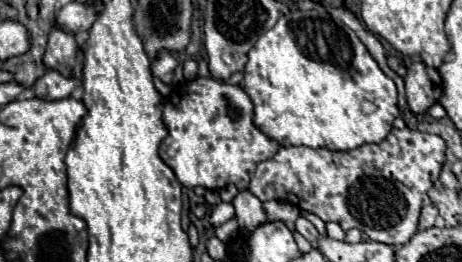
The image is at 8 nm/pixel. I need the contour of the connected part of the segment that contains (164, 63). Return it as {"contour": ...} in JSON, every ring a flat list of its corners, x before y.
{"contour":[[164,50,164,52,158,52,158,56,152,60,152,74,158,76,162,82,170,84,172,82,172,76,174,76,174,68,176,68,176,58]]}

